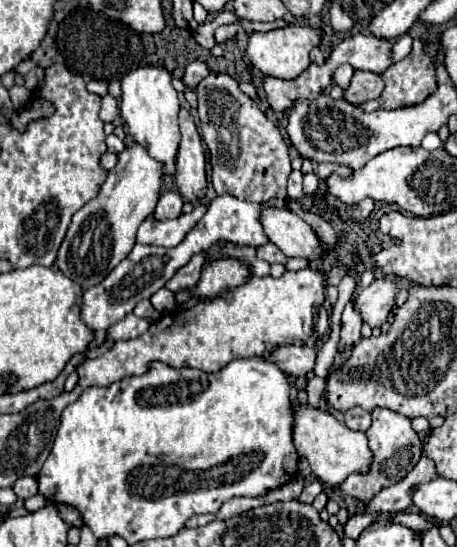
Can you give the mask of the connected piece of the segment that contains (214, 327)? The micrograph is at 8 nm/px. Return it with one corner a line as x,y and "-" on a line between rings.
318,268
284,272
280,278
252,276
248,282
224,290
220,296
202,300
188,310
172,310
150,324
148,332
134,340
120,340
100,358
86,360
80,368
80,386
110,386
130,376
148,372
150,362
164,362
172,368
198,368
202,372
218,372
234,358
252,358
270,354
286,344
316,344
314,324
324,304
326,274

